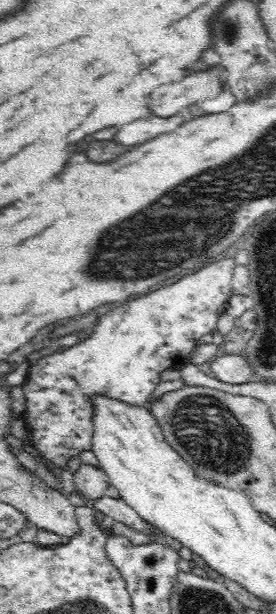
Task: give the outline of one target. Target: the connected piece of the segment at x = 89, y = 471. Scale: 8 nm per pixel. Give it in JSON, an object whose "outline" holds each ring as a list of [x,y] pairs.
{"outline":[[[82,463],[74,473],[77,492],[82,494],[86,500],[102,498],[112,486],[106,471],[98,466]]]}

